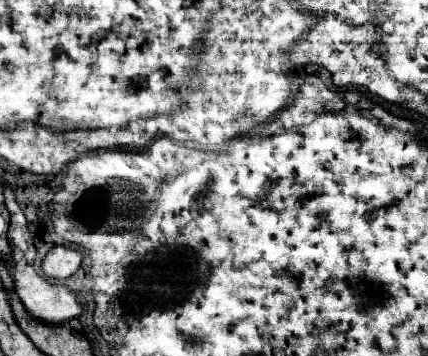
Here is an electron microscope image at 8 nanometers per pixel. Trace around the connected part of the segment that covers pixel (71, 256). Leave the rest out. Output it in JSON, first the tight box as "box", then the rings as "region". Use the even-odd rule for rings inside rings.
{"box":[43,245,83,279],"region":[[[57,245],[45,255],[43,271],[45,271],[45,275],[55,277],[55,279],[67,279],[69,275],[73,275],[79,269],[81,259],[83,257],[81,257],[79,251]]]}

